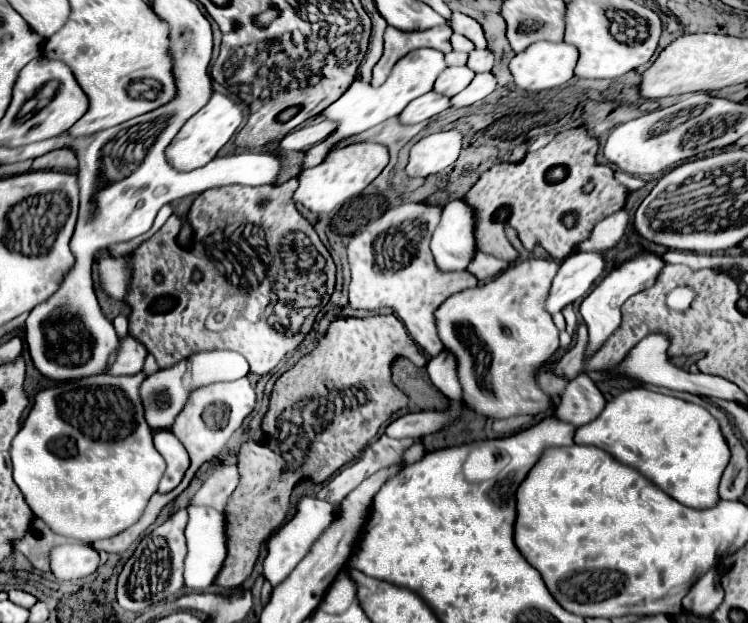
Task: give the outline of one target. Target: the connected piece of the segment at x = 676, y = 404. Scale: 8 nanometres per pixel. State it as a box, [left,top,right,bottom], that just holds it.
[575,387,731,509]

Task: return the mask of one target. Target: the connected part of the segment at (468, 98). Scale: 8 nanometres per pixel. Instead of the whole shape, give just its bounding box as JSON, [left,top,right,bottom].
[451,73,497,107]

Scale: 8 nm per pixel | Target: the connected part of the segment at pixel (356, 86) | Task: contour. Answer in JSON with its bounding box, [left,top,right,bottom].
[301,48,447,171]

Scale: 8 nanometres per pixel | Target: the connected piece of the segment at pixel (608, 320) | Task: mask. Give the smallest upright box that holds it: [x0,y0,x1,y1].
[579,251,665,355]

